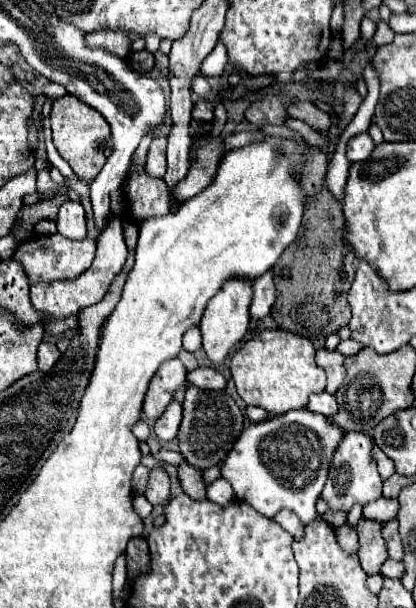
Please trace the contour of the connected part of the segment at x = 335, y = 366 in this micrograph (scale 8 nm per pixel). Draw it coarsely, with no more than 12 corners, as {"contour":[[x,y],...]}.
{"contour":[[316,350],[316,364],[326,370],[326,392],[334,394],[346,376],[338,350]]}

